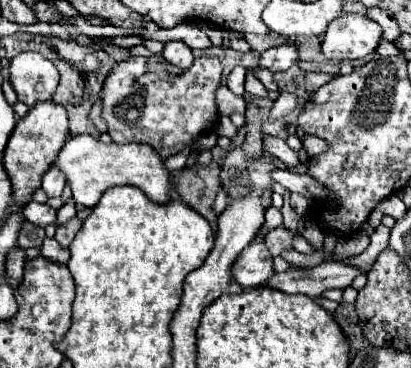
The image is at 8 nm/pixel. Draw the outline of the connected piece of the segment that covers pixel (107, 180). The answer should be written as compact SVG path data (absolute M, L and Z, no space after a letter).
M87 133L71 135L65 141L65 145L53 165L65 175L65 181L71 187L73 199L77 205L93 207L93 203L99 201L103 191L113 185L135 185L143 193L147 193L147 197L151 201L159 201L159 203L169 201L169 189L171 189L169 171L165 169L159 155L155 155L153 147L143 145L143 143L123 143L123 145L109 143L109 145L105 145Z

